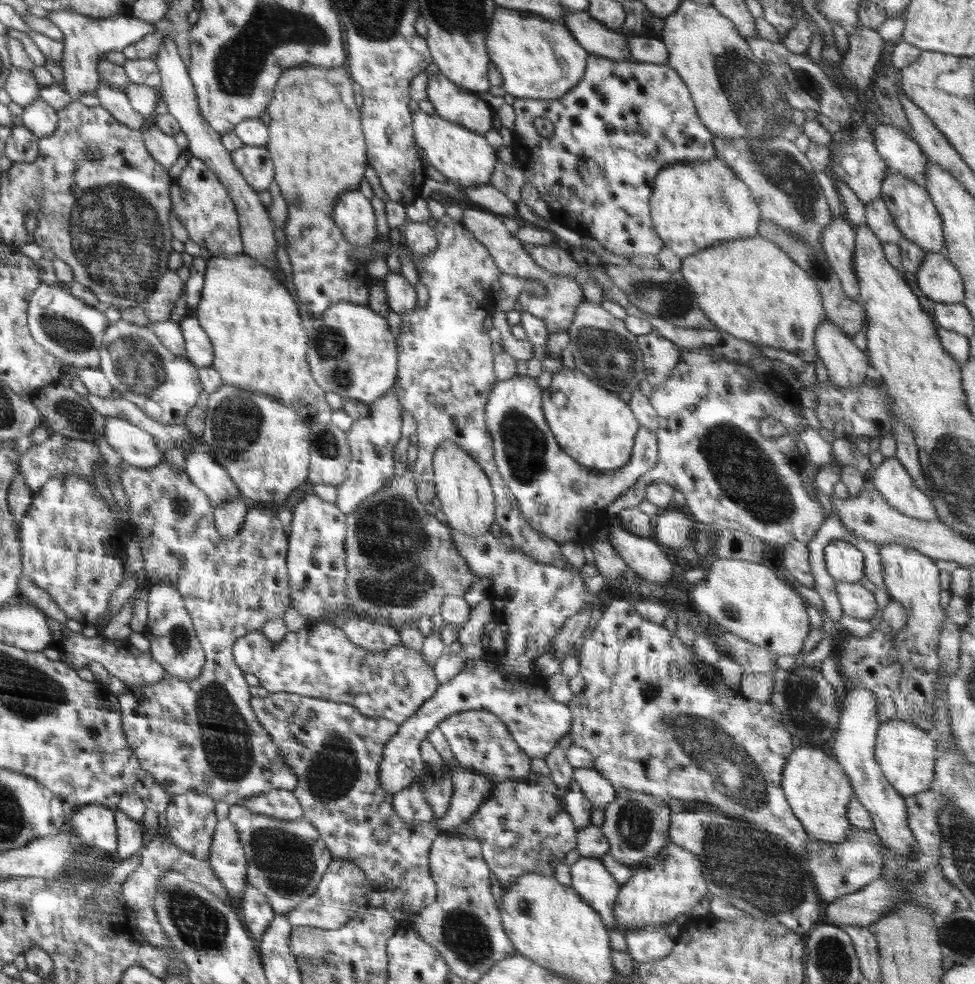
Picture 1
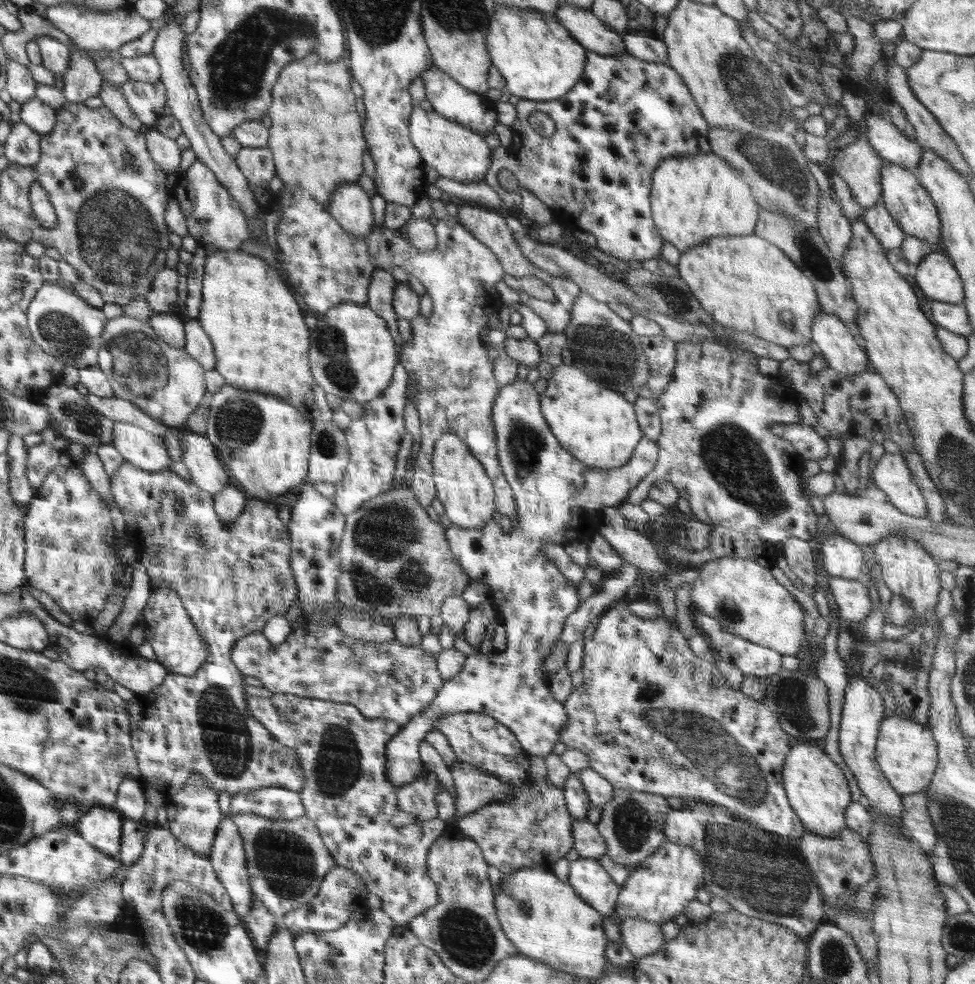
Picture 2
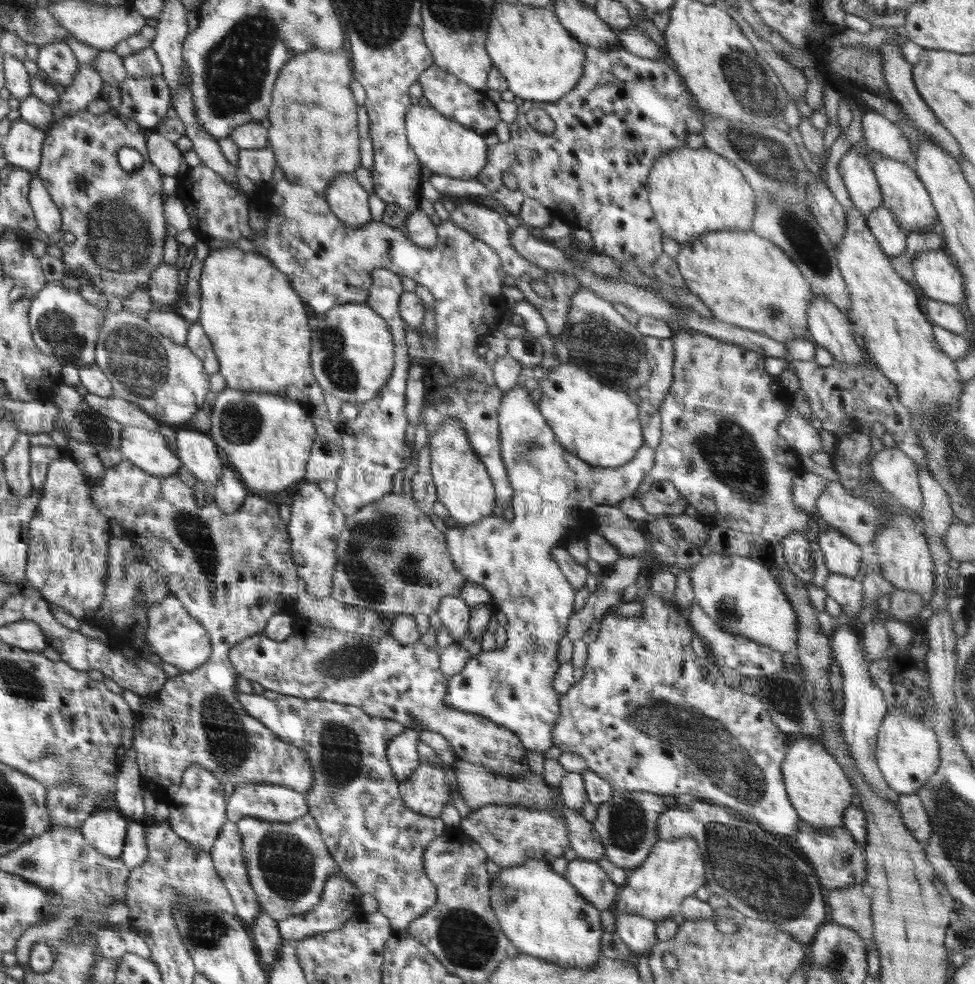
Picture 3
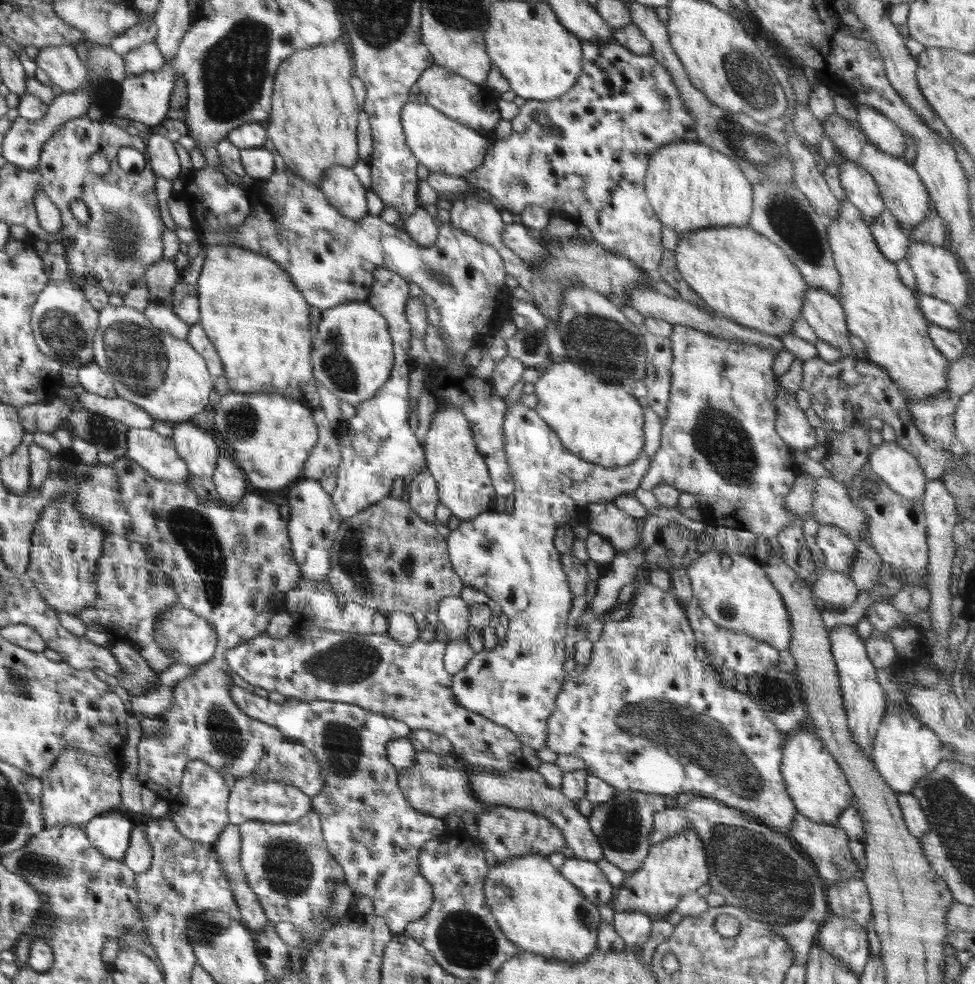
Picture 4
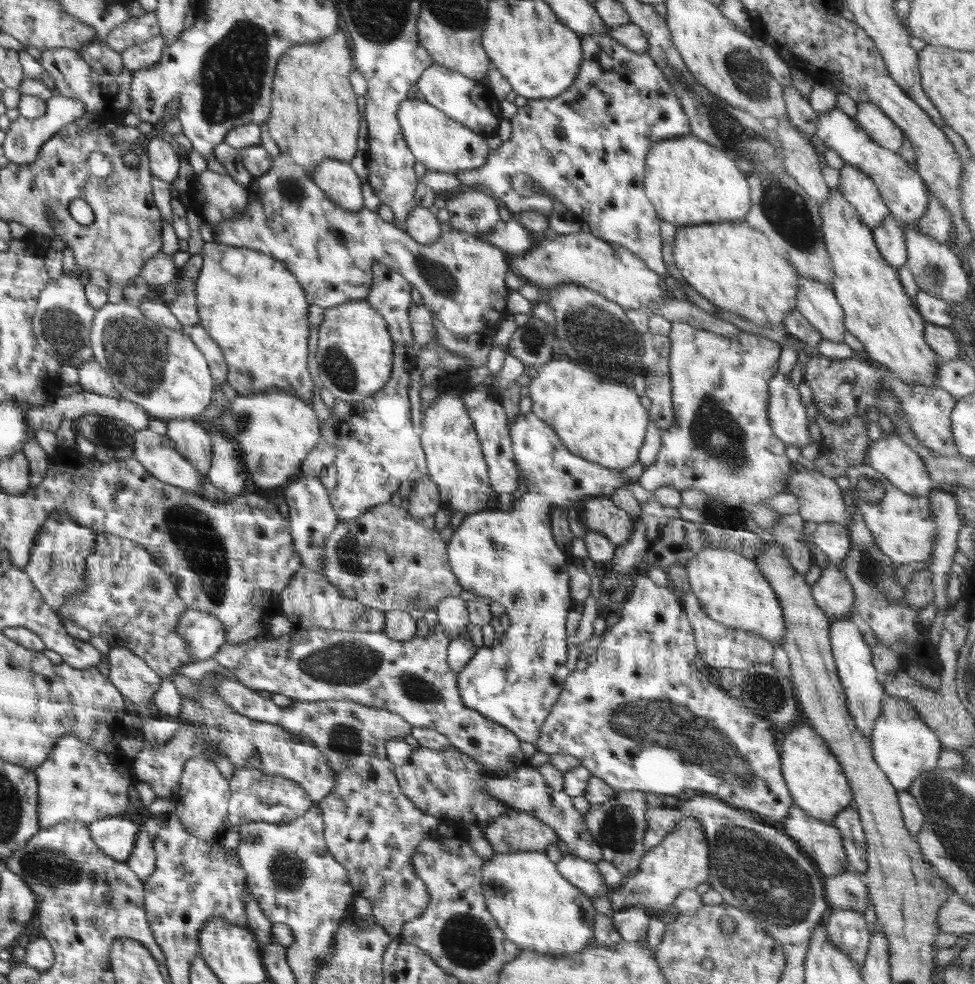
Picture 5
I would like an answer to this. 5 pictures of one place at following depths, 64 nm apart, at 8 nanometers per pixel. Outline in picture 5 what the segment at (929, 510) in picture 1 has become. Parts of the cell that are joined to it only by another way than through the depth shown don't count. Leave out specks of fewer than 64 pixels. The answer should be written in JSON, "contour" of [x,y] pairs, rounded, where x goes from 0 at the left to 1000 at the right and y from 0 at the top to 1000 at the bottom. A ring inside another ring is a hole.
{"contour":[[[919,438],[893,448],[888,470],[930,502],[948,504],[958,496],[948,466]]]}

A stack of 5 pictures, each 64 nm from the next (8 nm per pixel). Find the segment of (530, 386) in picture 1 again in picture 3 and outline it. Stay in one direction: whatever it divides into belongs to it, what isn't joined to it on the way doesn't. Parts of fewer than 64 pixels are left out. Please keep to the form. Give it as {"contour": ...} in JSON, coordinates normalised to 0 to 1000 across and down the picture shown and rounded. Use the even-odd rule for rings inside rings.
{"contour":[[[529,392],[516,400],[512,419],[513,462],[521,479],[526,497],[527,524],[494,524],[490,533],[467,535],[456,542],[458,556],[466,575],[480,591],[492,593],[503,602],[504,614],[519,626],[521,644],[519,654],[513,660],[494,662],[486,666],[478,677],[461,689],[455,716],[498,729],[531,747],[538,761],[554,766],[567,758],[566,739],[574,725],[573,705],[566,698],[572,674],[573,651],[582,644],[583,630],[589,622],[590,600],[566,566],[566,557],[582,548],[585,537],[595,533],[594,520],[611,514],[630,514],[638,508],[649,506],[663,481],[671,474],[671,455],[658,451],[646,470],[632,476],[612,475],[582,458],[570,446],[566,435],[548,413],[542,397]],[[431,738],[416,740],[412,746],[404,748],[397,756],[397,771],[402,787],[408,792],[408,795],[418,792],[431,775],[431,769],[427,762],[431,743],[433,743]]]}

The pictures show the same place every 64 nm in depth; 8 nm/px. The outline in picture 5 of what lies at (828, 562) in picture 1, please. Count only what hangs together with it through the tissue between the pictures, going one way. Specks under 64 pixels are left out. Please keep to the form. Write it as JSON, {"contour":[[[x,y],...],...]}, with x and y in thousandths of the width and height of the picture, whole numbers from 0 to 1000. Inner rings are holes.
{"contour":[[[843,529],[838,532],[837,540],[832,544],[832,550],[841,560],[849,564],[849,575],[864,577],[864,570],[872,560],[871,538],[864,532]]]}

